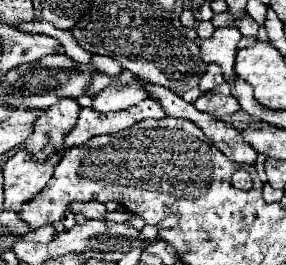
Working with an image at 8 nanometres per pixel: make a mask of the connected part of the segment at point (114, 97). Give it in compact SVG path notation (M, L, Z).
M136 78L130 84L114 82L94 96L92 108L100 112L116 112L116 110L130 108L134 104L140 104L140 100L146 100L146 98L148 98L148 90L142 78Z

